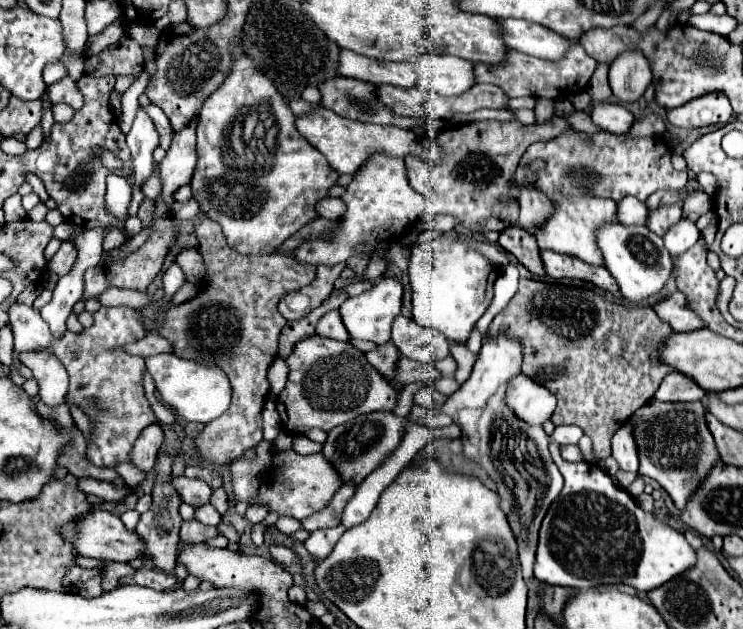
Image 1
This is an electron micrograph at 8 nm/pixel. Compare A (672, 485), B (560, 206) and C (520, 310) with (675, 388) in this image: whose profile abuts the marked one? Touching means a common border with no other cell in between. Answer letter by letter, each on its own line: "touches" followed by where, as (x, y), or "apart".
A: touches (676, 402)
B: apart
C: touches (660, 383)

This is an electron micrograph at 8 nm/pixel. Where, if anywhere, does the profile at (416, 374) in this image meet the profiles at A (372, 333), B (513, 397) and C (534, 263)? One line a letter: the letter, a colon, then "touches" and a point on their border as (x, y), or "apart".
A: apart
B: apart
C: apart

